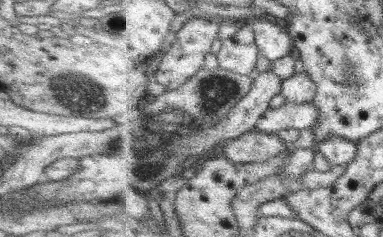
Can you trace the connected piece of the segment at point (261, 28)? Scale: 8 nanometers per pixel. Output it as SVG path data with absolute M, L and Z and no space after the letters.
M254 16L245 21L245 24L255 33L259 54L270 62L295 53L293 41L283 23L269 22L262 16Z

